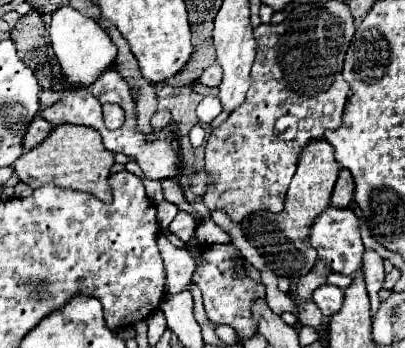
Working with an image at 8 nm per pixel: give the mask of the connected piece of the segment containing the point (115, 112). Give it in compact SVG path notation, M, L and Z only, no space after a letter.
M102 104L102 112L104 112L104 122L106 122L106 128L110 130L116 130L124 124L124 110L116 104Z

